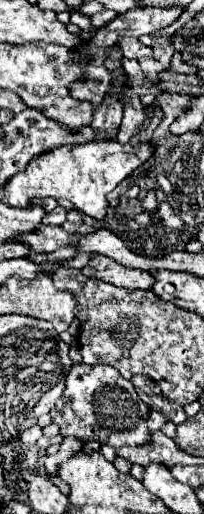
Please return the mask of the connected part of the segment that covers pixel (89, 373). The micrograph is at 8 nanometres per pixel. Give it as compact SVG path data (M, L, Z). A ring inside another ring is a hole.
M72 365L66 377L66 389L50 411L52 423L60 427L62 437L76 437L82 443L100 441L112 447L150 447L148 429L150 407L138 397L132 381L124 379L114 367L106 365Z

